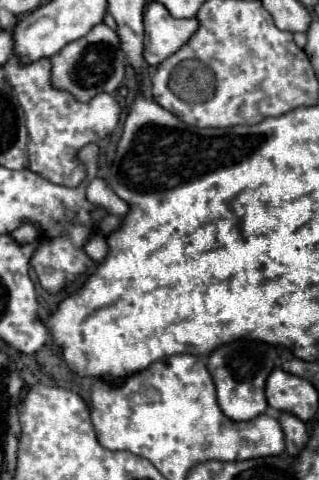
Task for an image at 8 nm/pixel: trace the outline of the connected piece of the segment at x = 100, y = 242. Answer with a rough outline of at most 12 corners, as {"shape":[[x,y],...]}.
{"shape":[[97,233],[85,245],[91,259],[107,257],[107,237]]}

